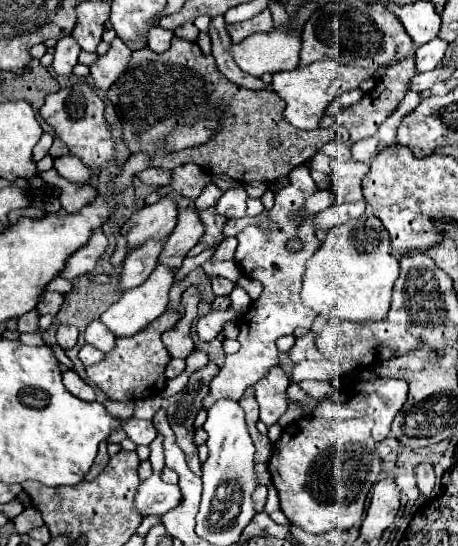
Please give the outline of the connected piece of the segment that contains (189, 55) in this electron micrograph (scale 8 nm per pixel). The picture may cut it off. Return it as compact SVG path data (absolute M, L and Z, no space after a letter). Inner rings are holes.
M179 37L171 39L171 47L165 53L155 53L149 47L133 51L127 71L123 71L123 75L119 75L119 79L109 87L107 97L119 115L125 145L131 153L149 155L151 167L173 171L179 165L195 163L207 175L227 175L243 185L251 181L273 183L287 177L291 169L309 161L339 133L339 125L315 131L291 127L291 123L283 119L285 103L277 93L237 87L215 67L213 55L203 55L197 43ZM217 105L223 129L213 137L213 141L179 153L161 155L163 139L177 123L185 125L201 115L213 117L217 113ZM273 137L281 141L277 149L269 147L269 139Z

